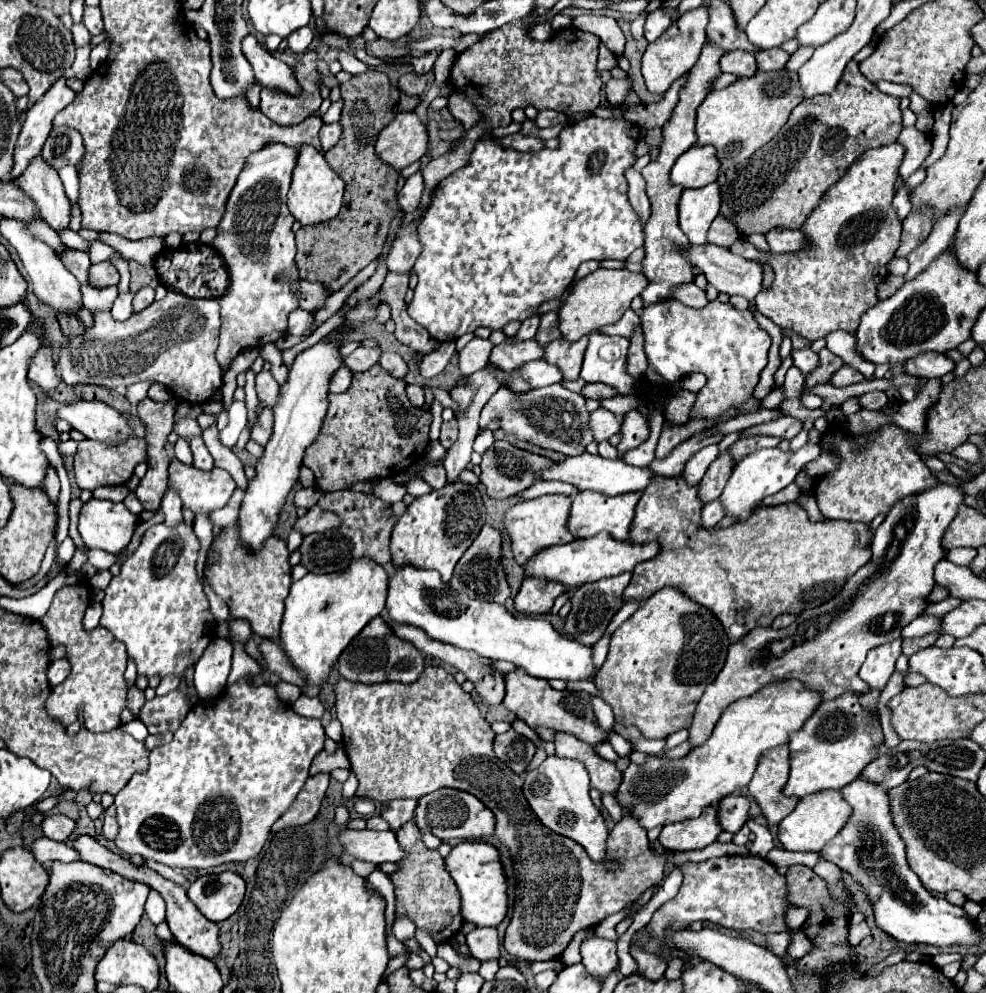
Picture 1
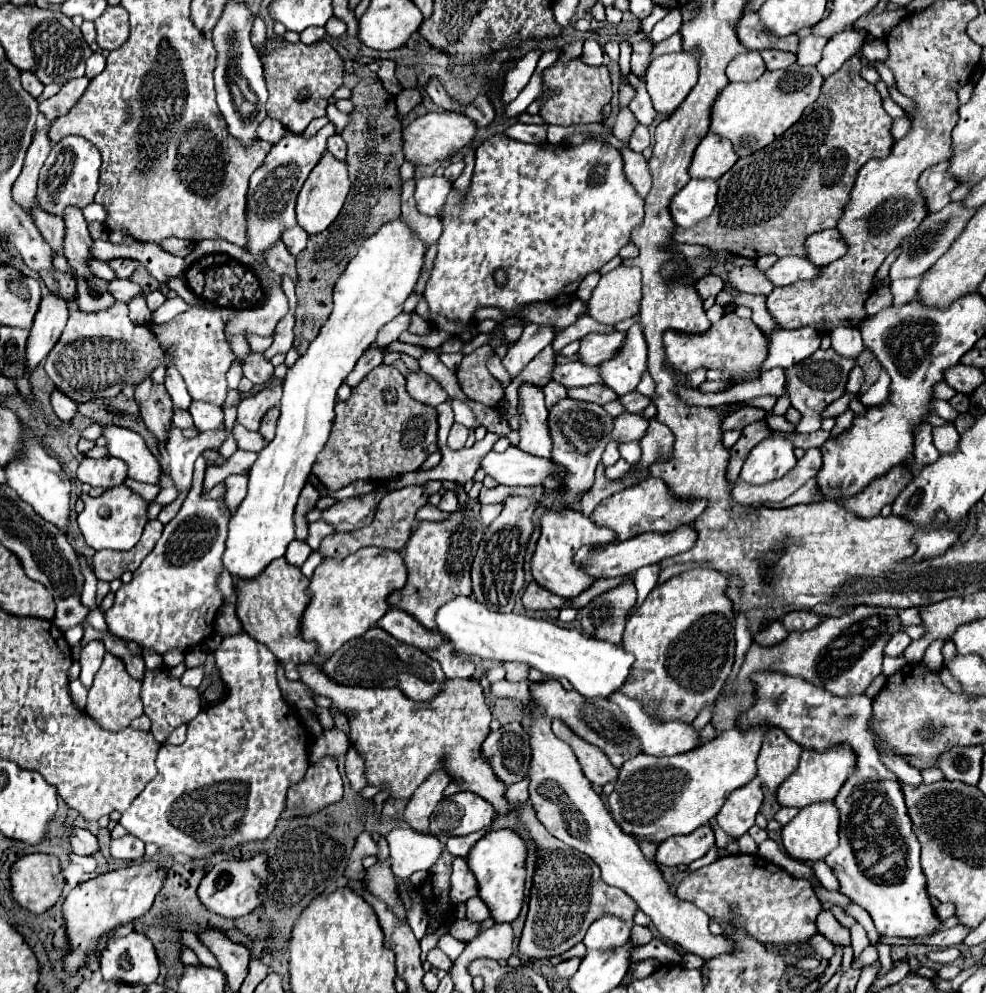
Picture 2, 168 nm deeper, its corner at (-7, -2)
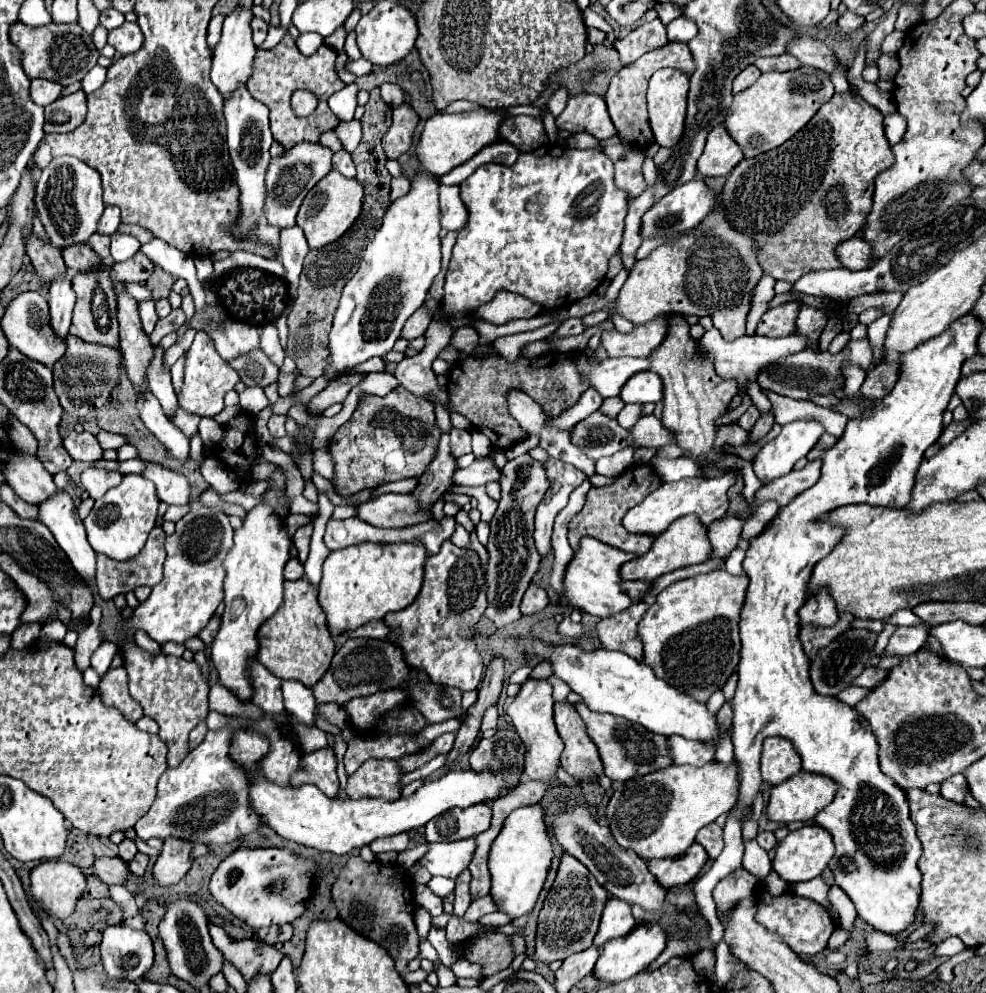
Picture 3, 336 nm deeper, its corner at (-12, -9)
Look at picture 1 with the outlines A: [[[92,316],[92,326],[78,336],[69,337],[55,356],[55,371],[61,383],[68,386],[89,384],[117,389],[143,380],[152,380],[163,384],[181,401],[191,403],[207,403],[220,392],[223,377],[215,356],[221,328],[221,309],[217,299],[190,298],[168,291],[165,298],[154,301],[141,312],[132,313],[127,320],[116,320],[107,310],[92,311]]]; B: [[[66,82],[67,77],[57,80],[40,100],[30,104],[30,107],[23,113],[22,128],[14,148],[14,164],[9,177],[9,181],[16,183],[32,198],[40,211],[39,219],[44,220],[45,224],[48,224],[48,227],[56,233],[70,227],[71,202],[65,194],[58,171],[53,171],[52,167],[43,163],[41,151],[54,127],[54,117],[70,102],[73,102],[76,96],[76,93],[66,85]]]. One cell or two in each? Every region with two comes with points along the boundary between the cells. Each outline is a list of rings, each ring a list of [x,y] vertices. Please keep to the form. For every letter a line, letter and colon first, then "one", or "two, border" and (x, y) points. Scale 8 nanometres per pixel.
A: one
B: two, border (40, 155), (27, 166), (15, 182)

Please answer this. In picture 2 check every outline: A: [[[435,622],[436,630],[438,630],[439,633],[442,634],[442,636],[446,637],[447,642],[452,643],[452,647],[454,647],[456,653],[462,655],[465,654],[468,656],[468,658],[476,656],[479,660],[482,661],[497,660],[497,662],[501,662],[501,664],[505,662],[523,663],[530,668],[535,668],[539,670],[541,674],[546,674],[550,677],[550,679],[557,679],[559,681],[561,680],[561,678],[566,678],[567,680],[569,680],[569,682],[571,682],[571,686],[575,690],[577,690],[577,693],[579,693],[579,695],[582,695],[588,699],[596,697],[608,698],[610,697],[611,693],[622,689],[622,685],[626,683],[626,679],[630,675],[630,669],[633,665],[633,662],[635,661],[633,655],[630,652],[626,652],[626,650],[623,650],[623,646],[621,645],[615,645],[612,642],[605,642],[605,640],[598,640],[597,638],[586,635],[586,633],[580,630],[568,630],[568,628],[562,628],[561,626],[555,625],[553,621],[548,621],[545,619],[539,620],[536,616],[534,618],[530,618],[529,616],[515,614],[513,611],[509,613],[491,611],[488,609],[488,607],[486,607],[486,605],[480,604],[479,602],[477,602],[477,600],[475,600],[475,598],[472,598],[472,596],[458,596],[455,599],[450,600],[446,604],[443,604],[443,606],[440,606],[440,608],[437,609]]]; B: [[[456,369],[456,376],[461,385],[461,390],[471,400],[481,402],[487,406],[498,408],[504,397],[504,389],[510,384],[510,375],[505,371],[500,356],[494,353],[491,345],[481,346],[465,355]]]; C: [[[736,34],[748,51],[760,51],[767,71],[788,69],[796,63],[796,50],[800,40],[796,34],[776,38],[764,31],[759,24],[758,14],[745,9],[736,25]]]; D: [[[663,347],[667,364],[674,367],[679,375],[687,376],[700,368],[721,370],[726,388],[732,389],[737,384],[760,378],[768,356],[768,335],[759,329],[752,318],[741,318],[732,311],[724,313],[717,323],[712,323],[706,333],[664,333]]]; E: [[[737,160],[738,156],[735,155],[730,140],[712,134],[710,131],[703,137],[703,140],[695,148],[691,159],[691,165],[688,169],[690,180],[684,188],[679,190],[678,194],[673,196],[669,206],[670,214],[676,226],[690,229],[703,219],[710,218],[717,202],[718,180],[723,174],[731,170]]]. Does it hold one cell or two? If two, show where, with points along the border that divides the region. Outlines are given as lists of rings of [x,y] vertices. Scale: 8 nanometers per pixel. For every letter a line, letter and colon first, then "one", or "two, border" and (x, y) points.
A: one
B: two, border (493, 352), (485, 360), (485, 367), (504, 388)
C: two, border (760, 51), (767, 48), (776, 48), (795, 53)
D: one
E: two, border (690, 179), (708, 178), (717, 181)

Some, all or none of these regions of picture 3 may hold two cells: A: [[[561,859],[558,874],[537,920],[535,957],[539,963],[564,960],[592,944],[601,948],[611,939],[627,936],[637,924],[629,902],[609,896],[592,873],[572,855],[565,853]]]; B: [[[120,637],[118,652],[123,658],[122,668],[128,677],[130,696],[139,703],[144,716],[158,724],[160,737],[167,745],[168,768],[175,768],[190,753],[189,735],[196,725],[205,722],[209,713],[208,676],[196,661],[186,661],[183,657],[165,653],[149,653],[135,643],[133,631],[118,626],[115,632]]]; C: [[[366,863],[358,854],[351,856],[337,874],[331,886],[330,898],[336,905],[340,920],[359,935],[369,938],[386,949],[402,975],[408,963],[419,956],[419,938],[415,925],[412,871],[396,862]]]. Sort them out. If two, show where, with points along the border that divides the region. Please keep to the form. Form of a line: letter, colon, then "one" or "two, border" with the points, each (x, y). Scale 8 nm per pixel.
A: two, border (609, 896), (603, 904), (597, 931), (592, 939), (593, 943)
B: one
C: one

